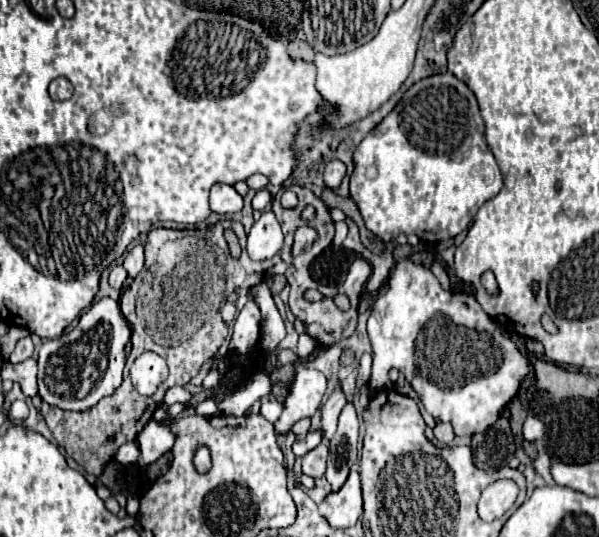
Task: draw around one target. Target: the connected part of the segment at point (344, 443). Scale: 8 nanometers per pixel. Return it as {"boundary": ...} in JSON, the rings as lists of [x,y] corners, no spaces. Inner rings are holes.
{"boundary":[[[352,404],[342,410],[338,430],[330,440],[330,456],[326,468],[326,480],[332,492],[338,492],[348,478],[350,468],[356,464],[356,442],[358,442],[358,416]]]}

